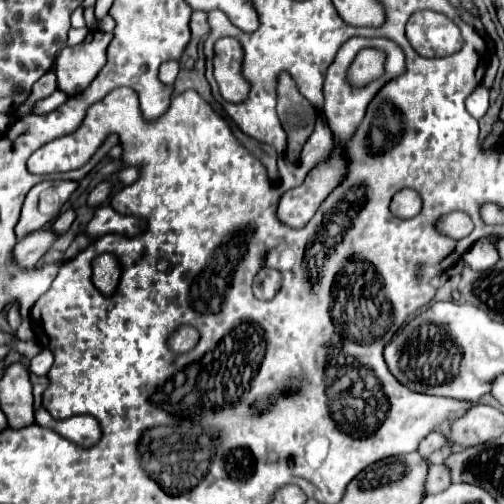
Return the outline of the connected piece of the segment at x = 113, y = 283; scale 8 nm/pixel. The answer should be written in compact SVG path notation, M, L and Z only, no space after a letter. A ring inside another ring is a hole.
M102 254L94 258L92 262L94 268L94 286L104 294L110 296L120 280L120 266L118 260L112 254Z

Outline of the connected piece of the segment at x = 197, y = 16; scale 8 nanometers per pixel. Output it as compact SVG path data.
M194 12L190 18L190 30L192 30L192 38L198 40L204 34L210 32L210 26L206 22L206 12Z

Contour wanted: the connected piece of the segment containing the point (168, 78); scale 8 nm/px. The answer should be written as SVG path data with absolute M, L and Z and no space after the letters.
M164 62L160 66L160 80L164 84L174 84L174 80L178 76L178 70L180 70L180 64L178 62Z

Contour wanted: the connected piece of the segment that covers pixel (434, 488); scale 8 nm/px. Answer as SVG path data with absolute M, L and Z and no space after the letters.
M428 464L428 478L426 478L426 494L442 492L450 486L450 474L446 466L432 466Z

